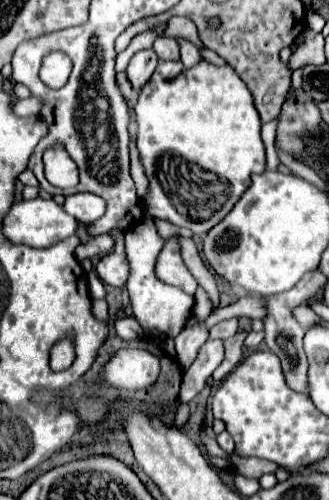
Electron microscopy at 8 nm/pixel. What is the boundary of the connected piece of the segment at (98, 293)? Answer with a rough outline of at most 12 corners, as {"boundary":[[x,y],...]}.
{"boundary":[[88,275],[90,297],[102,299],[104,285],[96,277]]}

